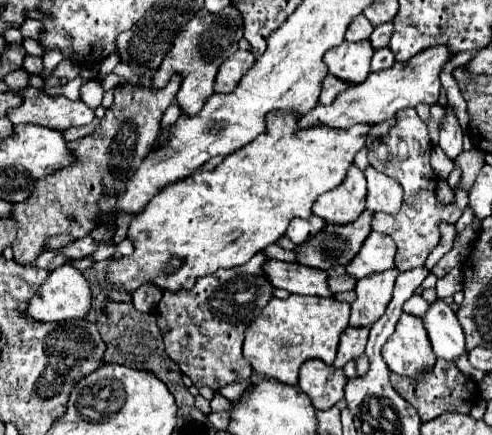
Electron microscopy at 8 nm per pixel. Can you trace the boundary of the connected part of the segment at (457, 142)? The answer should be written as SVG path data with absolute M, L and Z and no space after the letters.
M441 91L441 97L439 97L439 103L447 107L447 115L445 115L445 119L441 121L439 147L445 151L445 155L447 155L449 159L457 159L457 155L463 153L463 129L461 129L461 125L457 123L455 115L449 111L447 97L445 97L443 91Z

